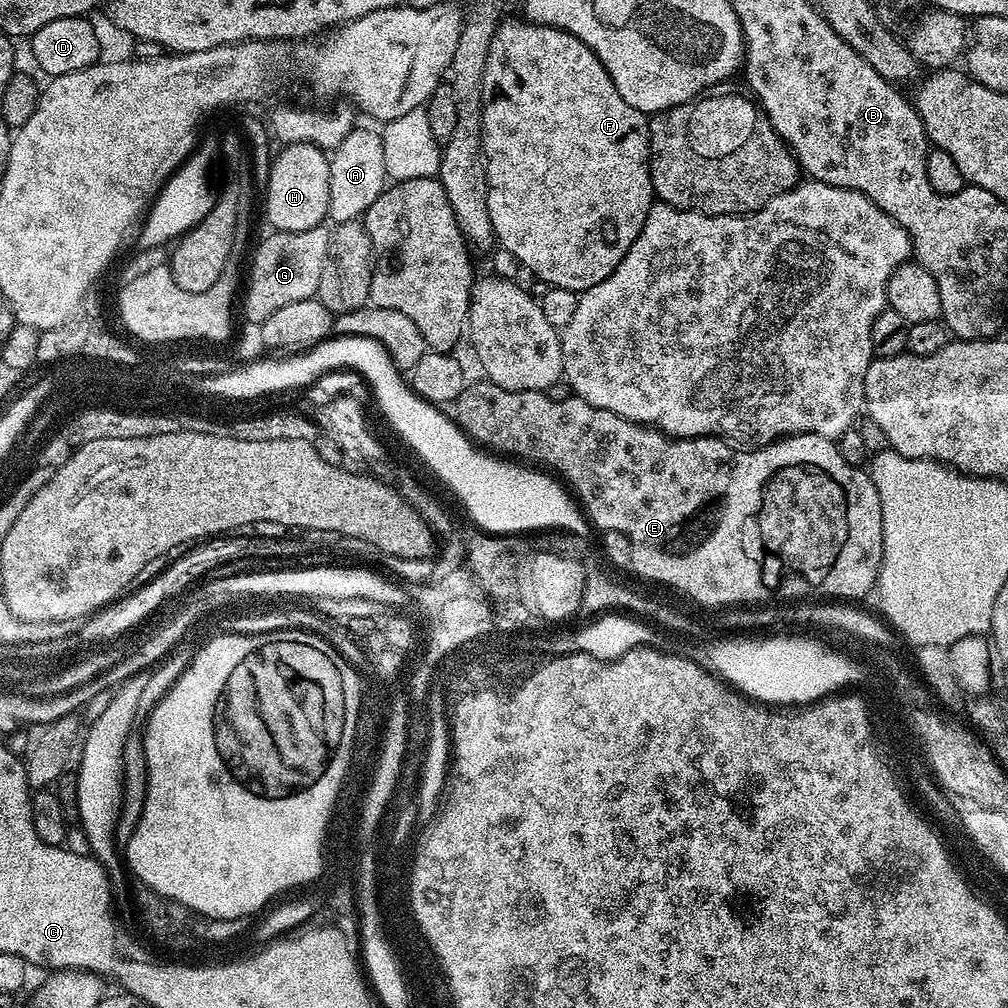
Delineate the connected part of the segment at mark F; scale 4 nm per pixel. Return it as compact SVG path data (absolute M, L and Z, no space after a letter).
M523 18L505 19L496 27L494 38L490 42L490 54L486 54L486 70L480 83L482 98L482 146L486 162L486 178L488 179L488 209L492 223L492 235L518 263L529 268L540 280L553 284L556 288L565 288L568 292L579 294L590 286L598 286L626 258L626 250L638 238L642 230L642 222L646 222L646 214L654 203L652 175L648 169L648 122L645 113L634 110L630 102L618 94L610 74L593 52L578 38L571 36L560 28L547 28L544 24L533 24Z

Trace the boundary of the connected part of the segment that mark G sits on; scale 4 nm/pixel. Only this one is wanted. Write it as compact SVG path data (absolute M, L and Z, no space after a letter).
M327 227L311 228L301 232L269 231L269 236L256 248L252 256L252 273L247 273L248 293L244 296L244 316L259 326L278 306L290 306L290 302L302 302L315 297L318 282L322 278L322 266L326 262L326 250L330 235Z

